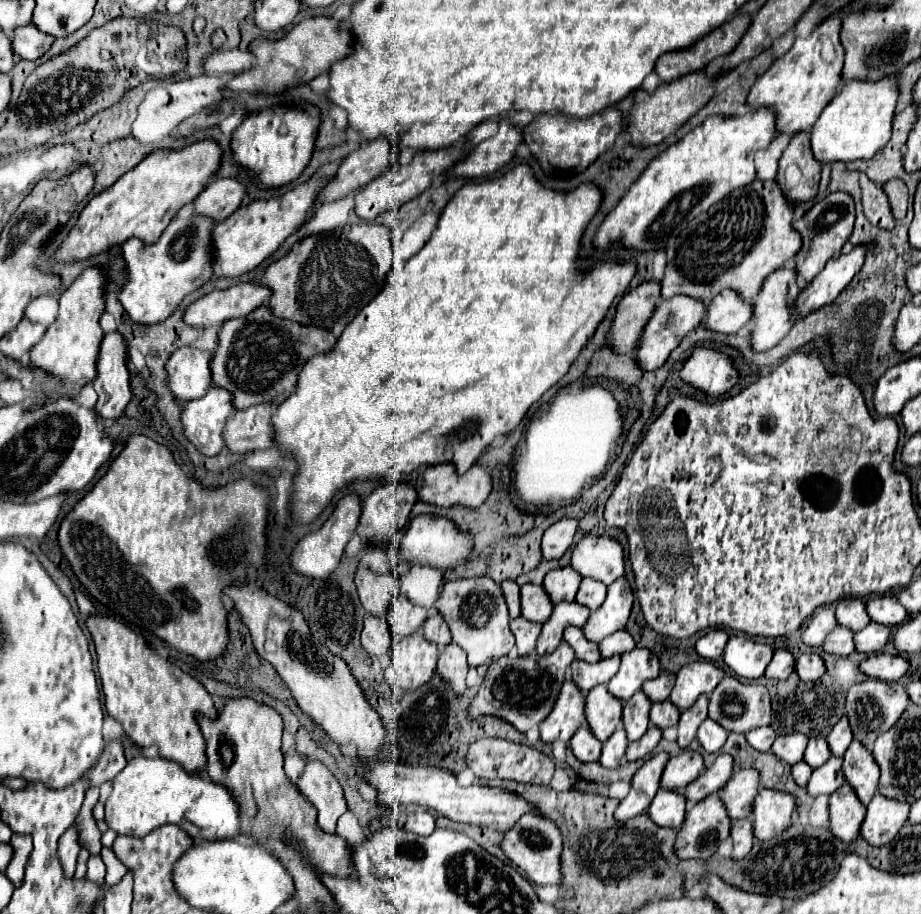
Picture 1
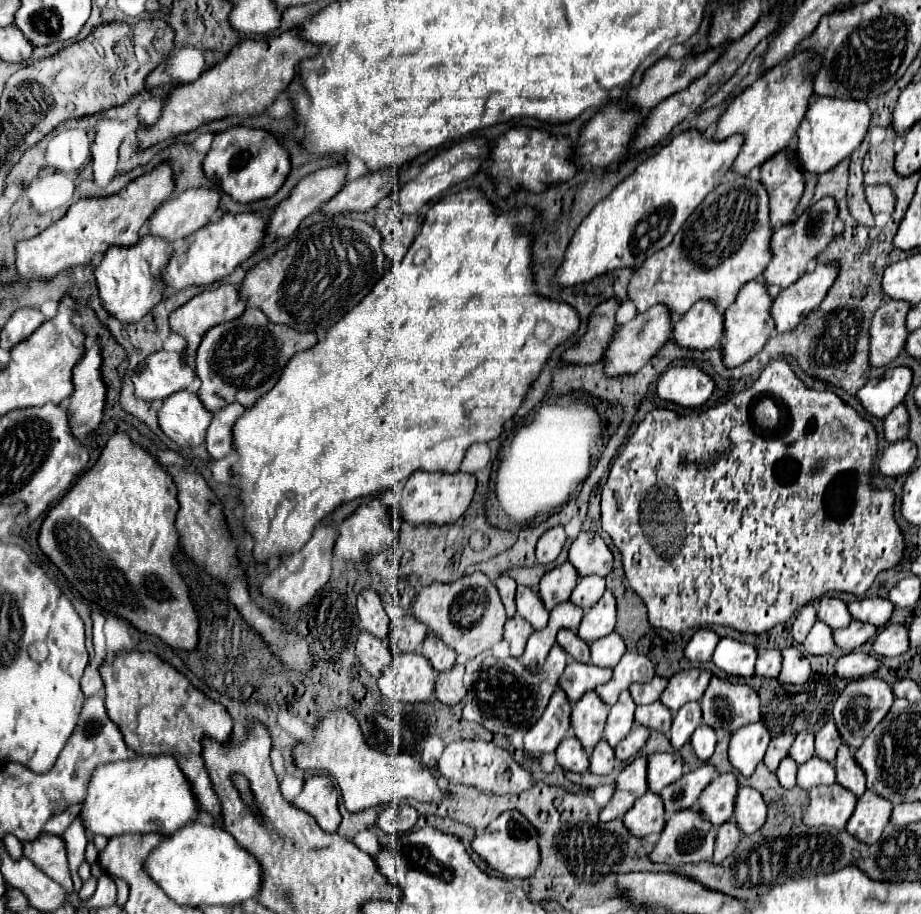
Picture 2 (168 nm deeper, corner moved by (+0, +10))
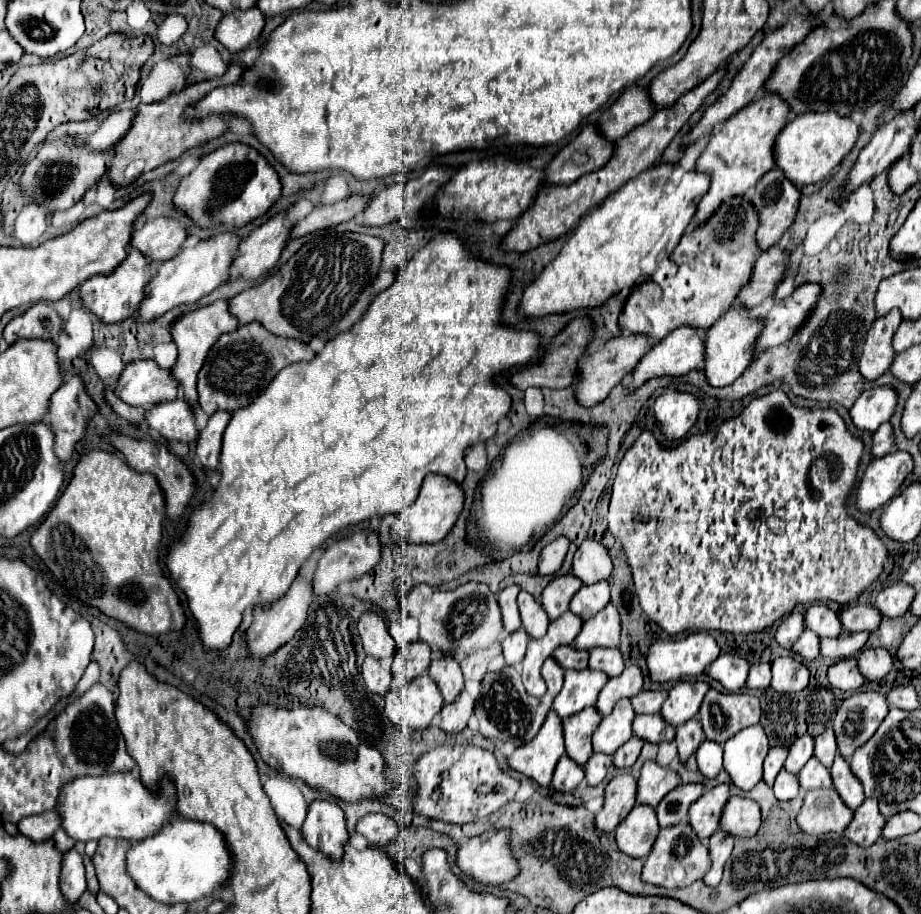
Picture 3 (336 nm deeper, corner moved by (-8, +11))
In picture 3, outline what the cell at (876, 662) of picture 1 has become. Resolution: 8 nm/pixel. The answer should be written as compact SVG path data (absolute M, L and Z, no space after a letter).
M852 657L834 663L828 669L828 681L832 687L836 687L840 691L856 691L864 685L864 677L860 675L858 665Z

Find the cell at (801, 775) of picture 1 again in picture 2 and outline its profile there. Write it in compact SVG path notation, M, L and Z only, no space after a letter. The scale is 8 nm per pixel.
M784 758L776 770L778 774L778 780L784 788L794 788L796 786L796 770L798 770L798 764L792 762L792 758Z

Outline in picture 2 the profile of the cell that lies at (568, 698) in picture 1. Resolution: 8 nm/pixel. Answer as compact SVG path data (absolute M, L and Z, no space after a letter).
M558 686L540 720L526 732L524 750L534 758L540 758L546 752L554 752L570 730L568 714L572 714L572 702L564 698L564 690Z

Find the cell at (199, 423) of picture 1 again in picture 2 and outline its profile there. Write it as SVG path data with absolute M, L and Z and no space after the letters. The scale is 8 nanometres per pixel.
M176 392L162 402L158 410L160 428L178 446L202 446L208 422L212 422L212 412L200 402L198 392Z

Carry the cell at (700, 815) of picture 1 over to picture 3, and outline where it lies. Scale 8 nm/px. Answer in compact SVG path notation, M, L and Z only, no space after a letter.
M680 823L668 829L660 829L654 847L646 859L646 865L642 869L642 881L666 889L678 889L688 887L694 881L702 879L704 873L710 867L710 855L708 849L702 845L702 841L696 837L696 833L690 829L690 825Z

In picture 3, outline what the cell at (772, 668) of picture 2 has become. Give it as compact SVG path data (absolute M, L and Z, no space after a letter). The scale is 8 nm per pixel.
M758 663L750 667L746 687L748 689L766 689L770 685L770 665L768 663Z

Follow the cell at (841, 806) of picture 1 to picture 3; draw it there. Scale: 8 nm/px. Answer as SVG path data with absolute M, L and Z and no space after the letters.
M814 789L804 795L796 823L808 835L842 833L852 821L852 811L840 801L834 789Z

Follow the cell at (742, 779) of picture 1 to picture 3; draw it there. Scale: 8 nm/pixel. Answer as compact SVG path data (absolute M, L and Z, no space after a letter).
M716 785L714 789L706 791L688 811L688 823L696 829L700 841L706 841L712 833L716 833L720 825L720 813L724 803L728 801L728 785Z

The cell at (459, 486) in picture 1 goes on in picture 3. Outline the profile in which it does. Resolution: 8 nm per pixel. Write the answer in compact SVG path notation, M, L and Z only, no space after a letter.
M430 473L428 477L424 477L416 501L406 511L402 511L400 515L390 514L383 517L378 528L380 543L382 547L402 542L409 544L438 543L446 537L446 533L456 523L456 519L462 511L462 505L464 505L464 491L460 489L460 485L450 481L448 477Z

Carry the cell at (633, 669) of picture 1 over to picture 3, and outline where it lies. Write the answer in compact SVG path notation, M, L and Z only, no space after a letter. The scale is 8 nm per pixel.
M630 665L622 671L622 675L610 679L604 689L600 691L598 695L598 701L596 701L596 709L600 715L608 715L612 713L612 707L618 699L622 697L634 697L636 693L642 691L642 683L644 683L644 675L640 671L640 667L636 665Z

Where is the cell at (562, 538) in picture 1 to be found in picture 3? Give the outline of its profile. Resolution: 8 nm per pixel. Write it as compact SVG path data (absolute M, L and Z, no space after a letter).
M558 537L552 543L548 543L542 553L540 553L540 561L538 561L538 573L540 575L556 575L556 571L562 567L562 561L566 557L570 541L566 537Z

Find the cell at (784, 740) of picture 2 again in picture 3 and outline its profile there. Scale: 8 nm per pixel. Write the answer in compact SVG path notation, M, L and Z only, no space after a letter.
M772 747L768 751L768 755L764 759L764 777L762 777L768 785L772 785L776 775L780 773L780 769L782 769L782 765L786 761L786 755L788 755L786 747Z

